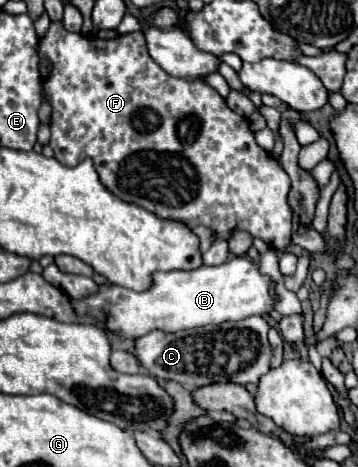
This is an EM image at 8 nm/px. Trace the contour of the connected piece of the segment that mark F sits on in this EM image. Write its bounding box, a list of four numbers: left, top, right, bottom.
[37,22,293,250]

